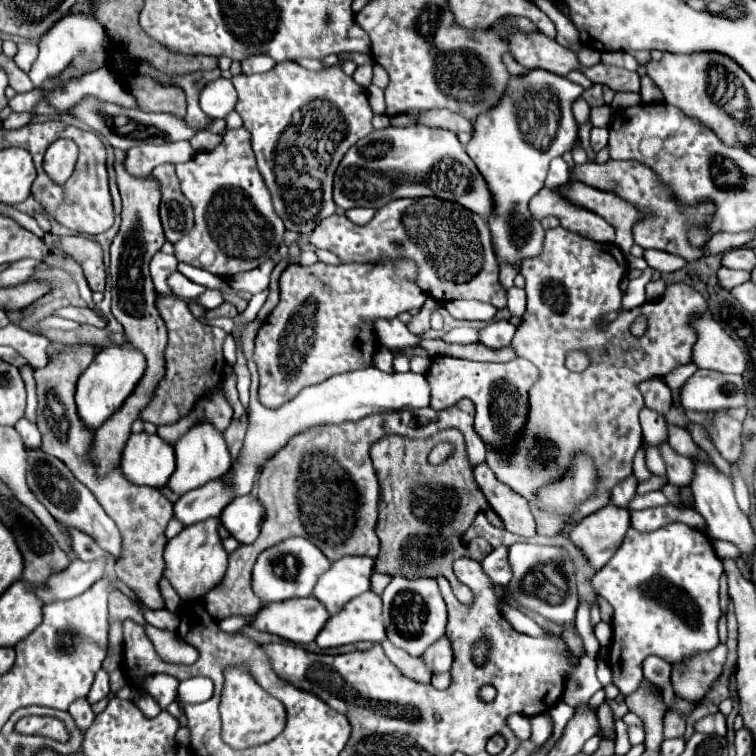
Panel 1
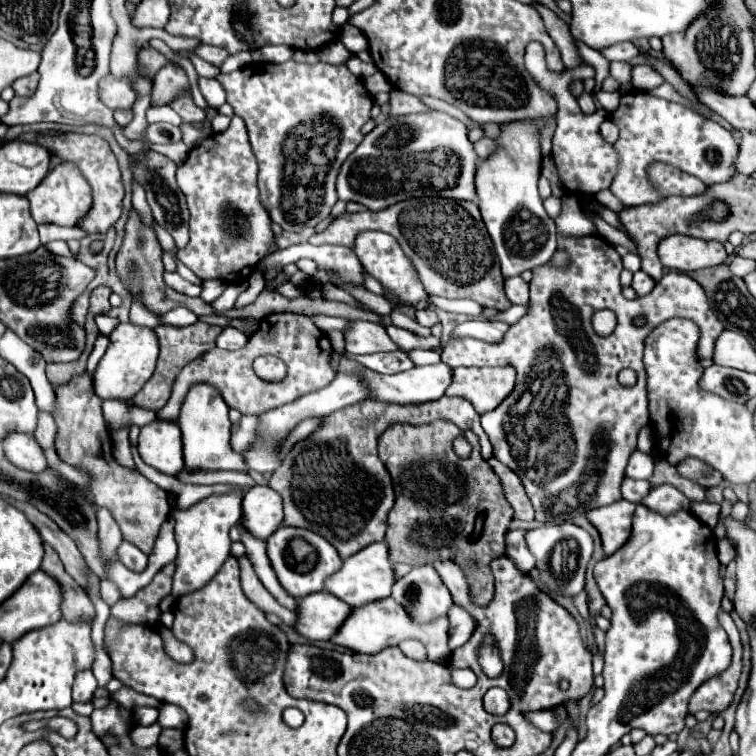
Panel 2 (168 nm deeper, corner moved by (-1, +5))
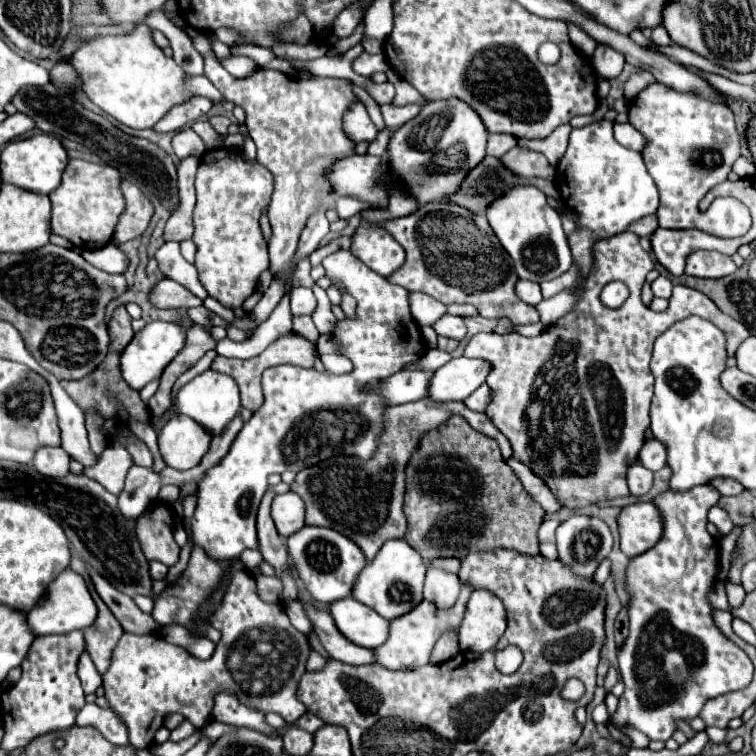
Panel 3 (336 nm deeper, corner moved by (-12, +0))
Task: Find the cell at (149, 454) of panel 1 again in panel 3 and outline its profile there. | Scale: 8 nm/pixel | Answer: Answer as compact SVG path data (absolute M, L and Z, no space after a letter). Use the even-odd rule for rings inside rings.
M174 416L158 436L160 456L166 466L176 470L190 470L198 466L206 454L212 436L188 416Z

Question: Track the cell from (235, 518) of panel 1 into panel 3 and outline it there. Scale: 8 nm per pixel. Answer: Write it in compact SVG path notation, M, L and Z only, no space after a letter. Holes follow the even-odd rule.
M294 492L274 496L272 520L276 524L276 530L284 538L298 532L304 526L304 504L302 504L300 496Z

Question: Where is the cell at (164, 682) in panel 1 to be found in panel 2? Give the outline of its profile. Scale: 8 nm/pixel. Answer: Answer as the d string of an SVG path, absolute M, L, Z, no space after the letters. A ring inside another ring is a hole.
M157 721L151 726L135 726L130 732L130 737L138 747L148 748L158 743L161 731L162 727Z

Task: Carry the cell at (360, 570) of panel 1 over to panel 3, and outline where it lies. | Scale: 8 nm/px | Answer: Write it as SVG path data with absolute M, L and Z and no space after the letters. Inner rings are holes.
M402 538L388 540L380 548L376 558L368 562L360 572L352 588L352 598L360 600L362 604L368 604L386 620L392 620L410 612L422 600L422 582L424 582L424 562L420 554L414 548L410 548L408 542Z

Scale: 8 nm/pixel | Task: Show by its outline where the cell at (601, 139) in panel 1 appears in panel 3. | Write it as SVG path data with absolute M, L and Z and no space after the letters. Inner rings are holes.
M614 124L614 136L622 146L630 150L640 152L644 148L644 136L632 124Z

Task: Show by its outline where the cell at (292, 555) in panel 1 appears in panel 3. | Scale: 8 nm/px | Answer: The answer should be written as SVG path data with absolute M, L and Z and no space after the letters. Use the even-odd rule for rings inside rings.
M304 526L296 534L292 534L288 538L288 552L306 590L312 594L314 600L324 604L350 596L352 584L366 564L362 550L356 548L352 540L342 536L340 532L334 532L332 528L320 526Z

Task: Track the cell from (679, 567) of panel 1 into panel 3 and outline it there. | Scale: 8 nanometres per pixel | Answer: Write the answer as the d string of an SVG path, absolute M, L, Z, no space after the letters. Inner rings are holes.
M704 484L686 492L666 490L652 500L664 518L664 532L656 546L640 556L634 556L626 566L630 628L626 640L618 646L618 668L624 682L624 694L620 696L616 712L606 722L624 736L630 726L646 734L650 740L666 742L678 730L678 722L700 716L700 710L710 698L732 690L742 690L752 680L750 658L716 628L714 606L708 600L712 586L718 582L720 560L718 540L706 530L706 514L718 498L718 490Z

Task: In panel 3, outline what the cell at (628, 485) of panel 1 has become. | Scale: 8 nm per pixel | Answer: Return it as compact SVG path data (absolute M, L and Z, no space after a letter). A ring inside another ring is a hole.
M656 438L654 440L646 440L644 448L640 450L640 456L638 456L640 464L644 464L644 468L652 470L652 472L658 472L666 466L666 448L662 442L658 442Z

